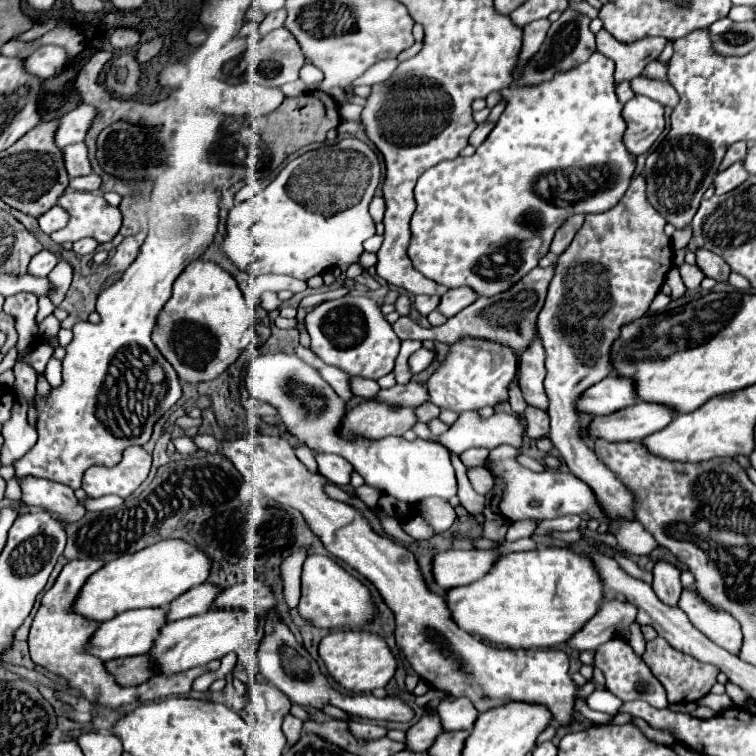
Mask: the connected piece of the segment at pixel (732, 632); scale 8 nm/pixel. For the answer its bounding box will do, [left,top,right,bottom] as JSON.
[679,588,743,654]

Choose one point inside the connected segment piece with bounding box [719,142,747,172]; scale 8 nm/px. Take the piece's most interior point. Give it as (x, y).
(736, 152)

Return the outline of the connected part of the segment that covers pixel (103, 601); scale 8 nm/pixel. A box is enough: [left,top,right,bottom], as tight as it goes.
[73,540,213,622]

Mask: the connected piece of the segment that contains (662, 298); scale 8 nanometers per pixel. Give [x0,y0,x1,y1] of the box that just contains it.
[649,292,671,314]

